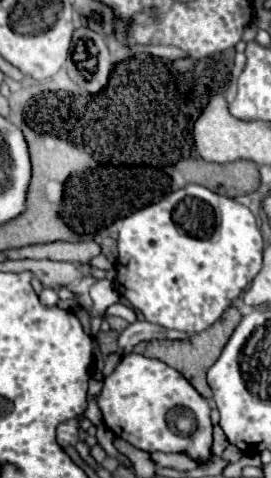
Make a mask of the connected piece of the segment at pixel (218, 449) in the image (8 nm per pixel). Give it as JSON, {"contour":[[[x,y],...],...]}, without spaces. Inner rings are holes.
{"contour":[[[221,426],[213,428],[213,456],[221,456],[221,452],[227,448],[227,438]]]}

